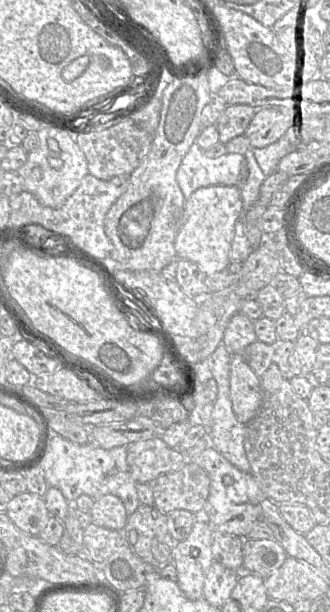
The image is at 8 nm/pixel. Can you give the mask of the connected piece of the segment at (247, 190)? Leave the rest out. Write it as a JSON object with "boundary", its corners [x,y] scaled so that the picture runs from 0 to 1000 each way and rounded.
{"boundary":[[[594,232],[582,235],[573,247],[555,257],[533,283],[533,296],[564,327],[588,312],[609,306],[639,302],[721,306],[733,325],[727,358],[736,358],[736,350],[779,330],[785,307],[806,289],[776,263],[767,243],[755,243],[739,252],[685,248],[658,258],[633,258]]]}

